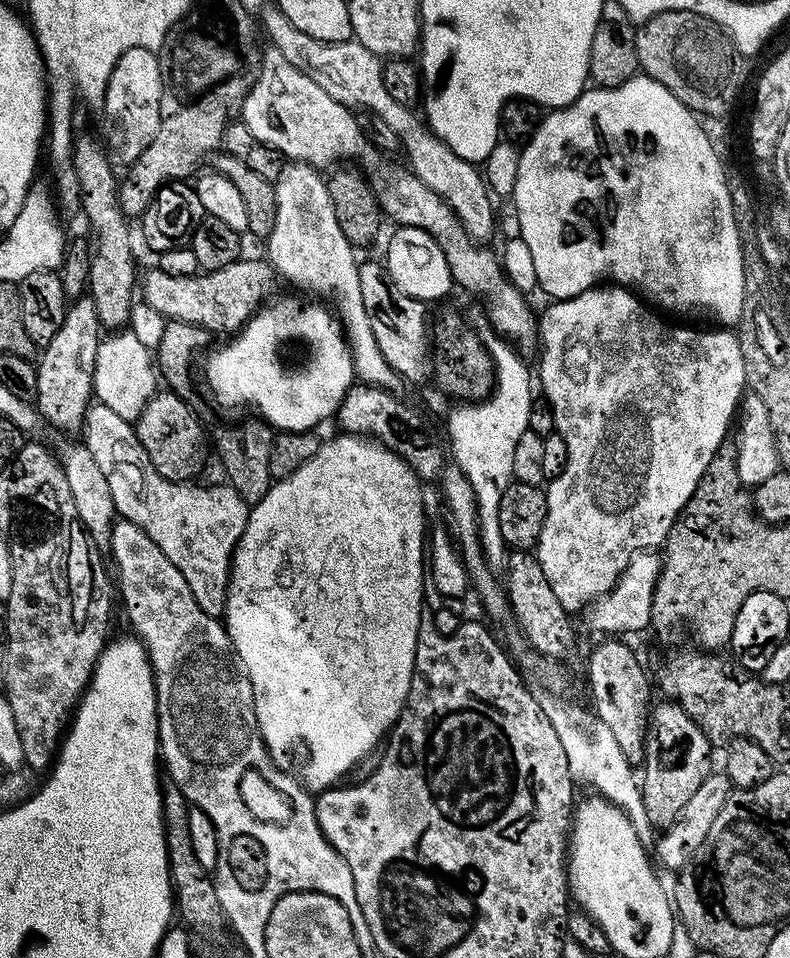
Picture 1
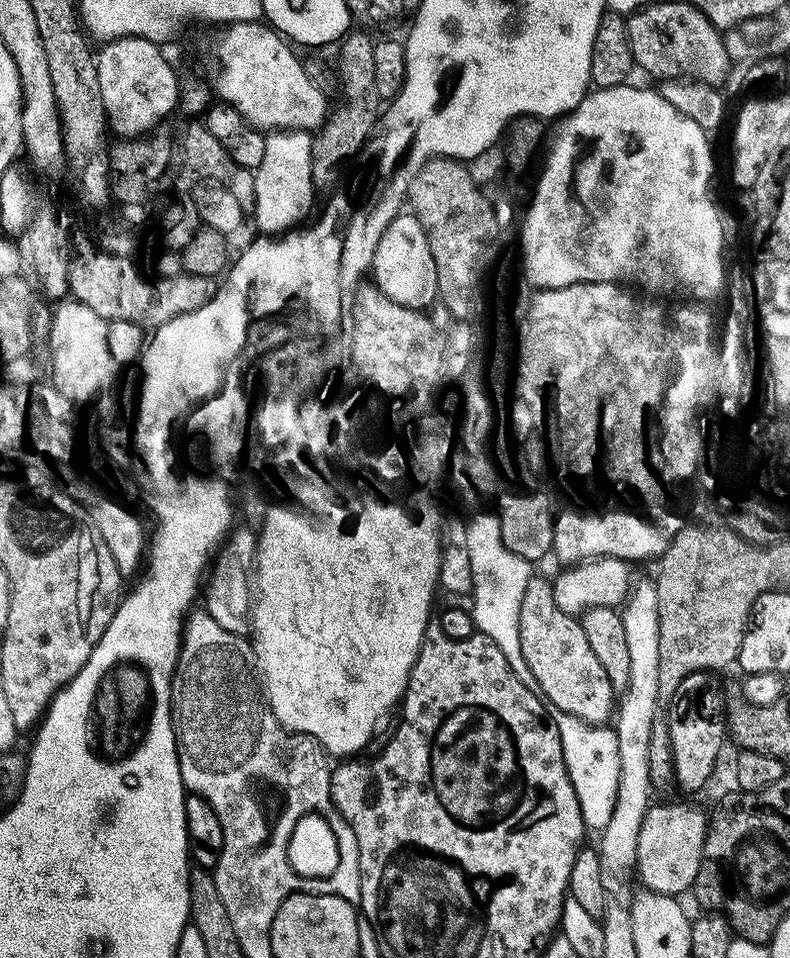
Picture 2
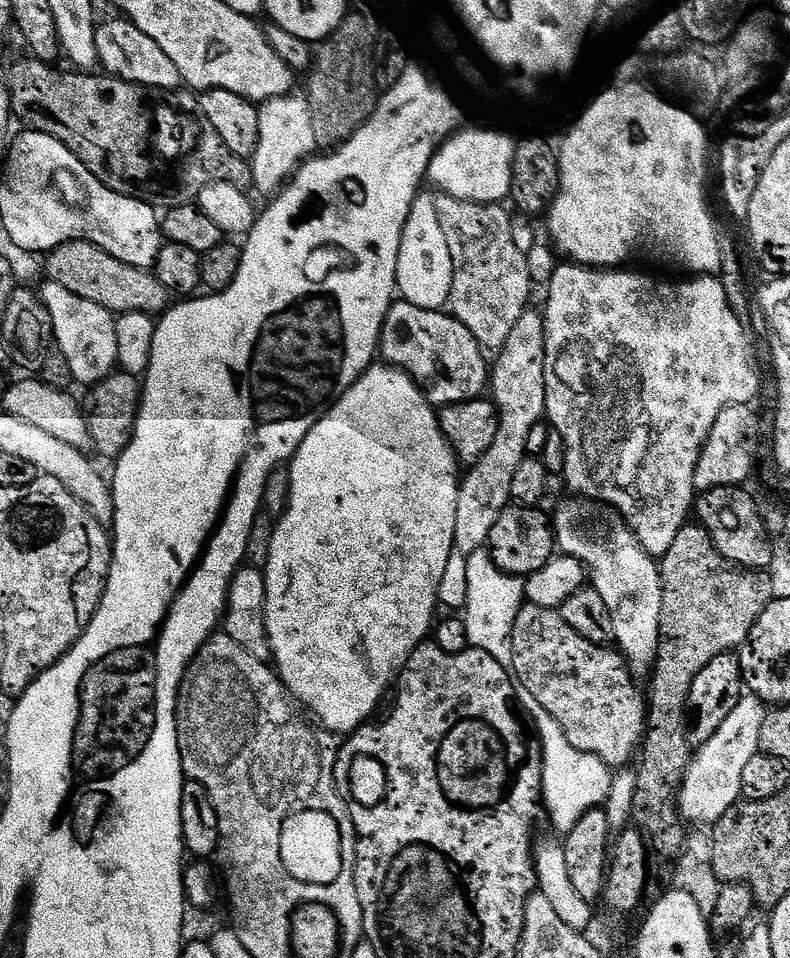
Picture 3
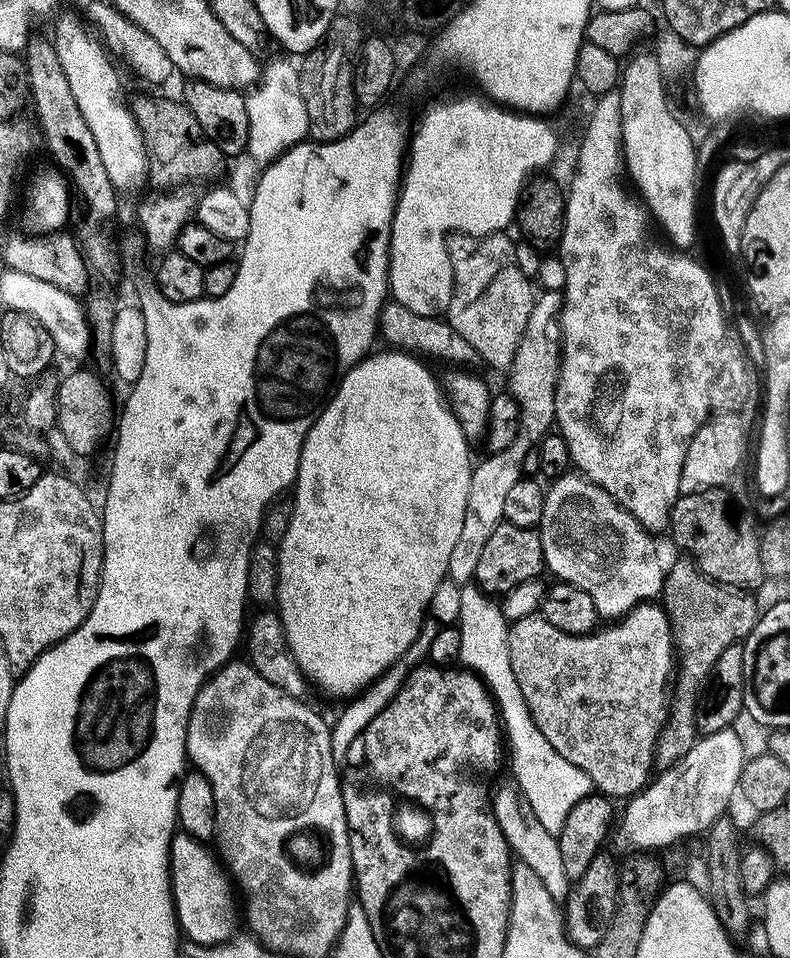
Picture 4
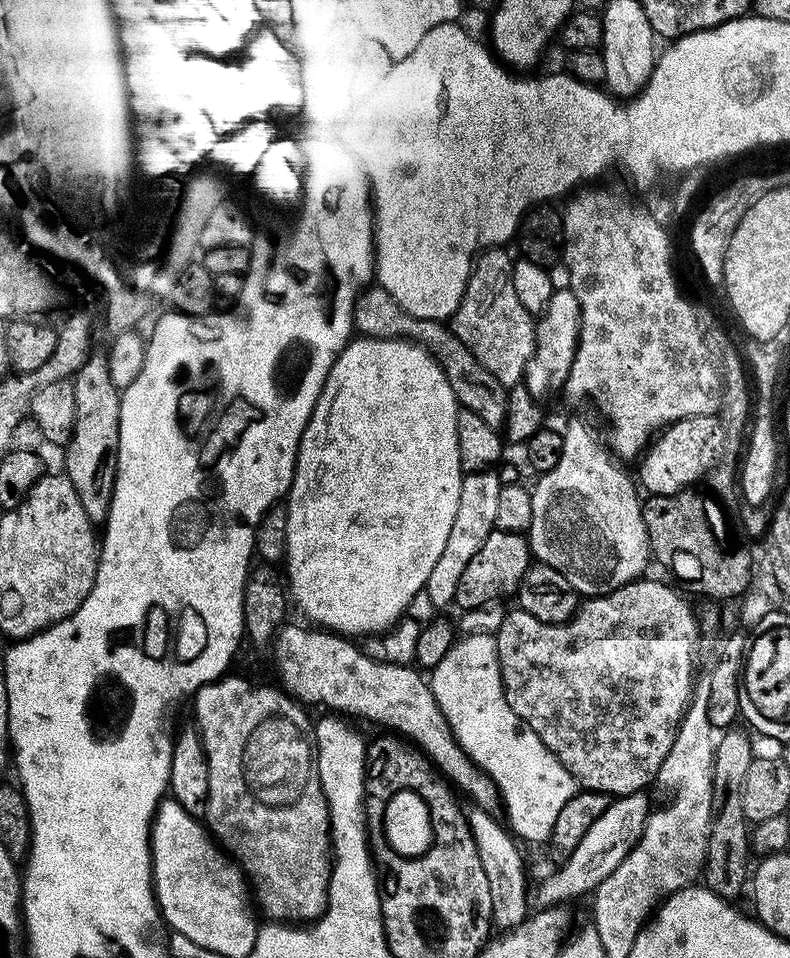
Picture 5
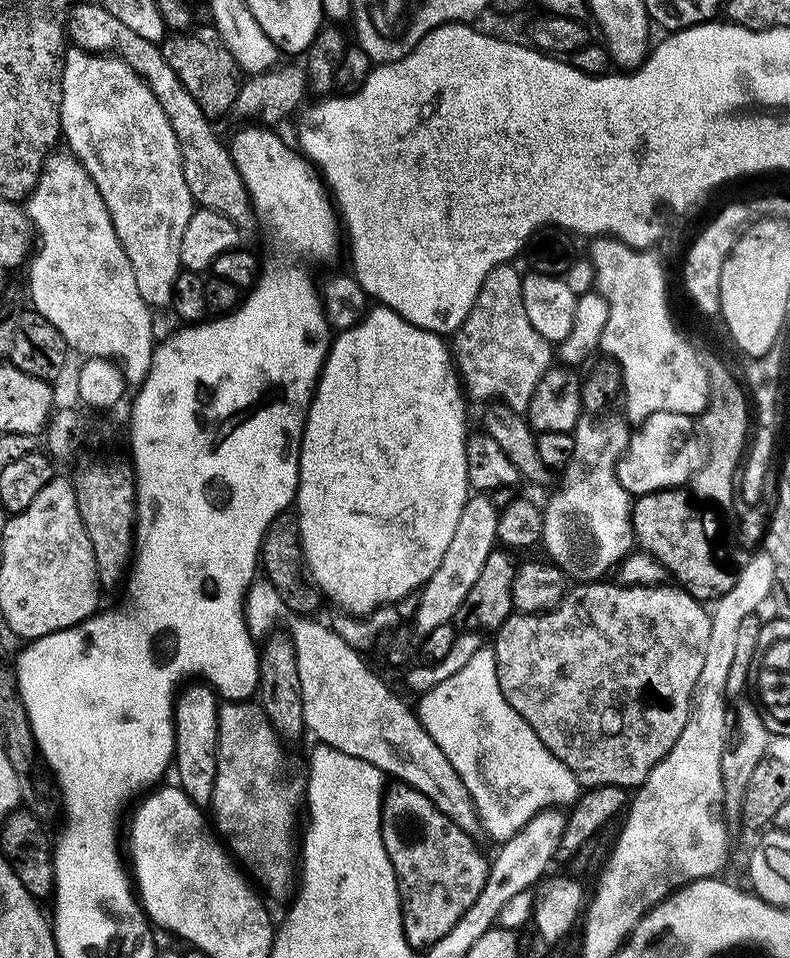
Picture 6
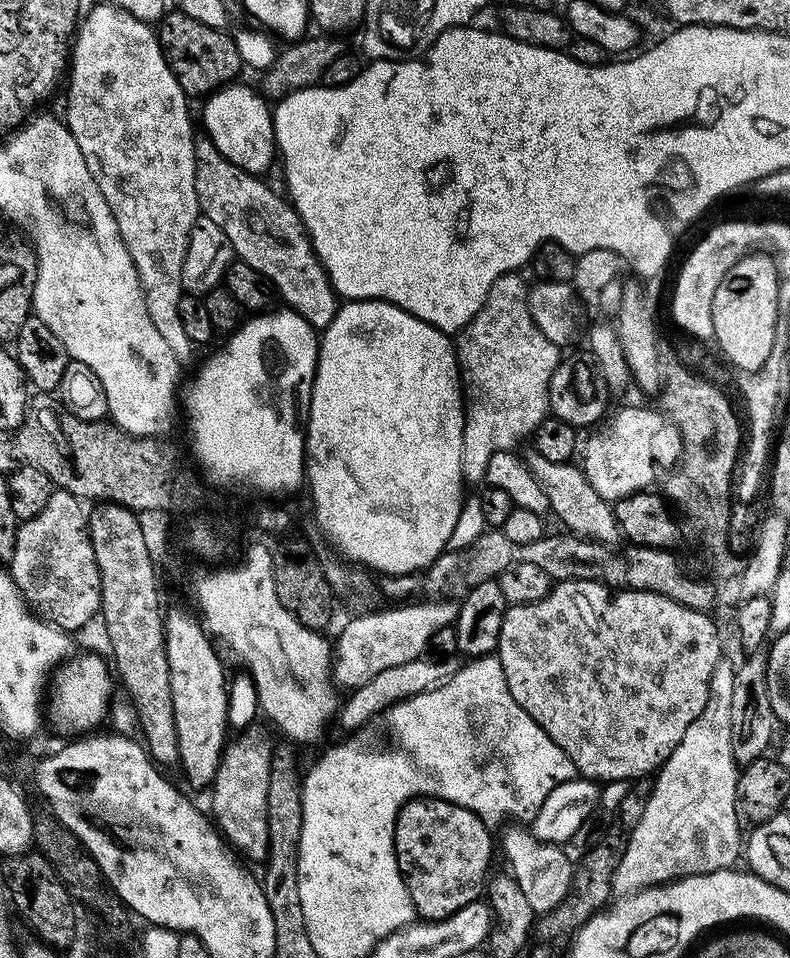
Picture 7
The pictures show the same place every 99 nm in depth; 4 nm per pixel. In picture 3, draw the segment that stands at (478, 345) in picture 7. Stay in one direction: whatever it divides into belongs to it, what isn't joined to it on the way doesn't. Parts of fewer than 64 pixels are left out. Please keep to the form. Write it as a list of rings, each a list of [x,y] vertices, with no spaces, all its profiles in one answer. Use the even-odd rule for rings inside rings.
[[[447,194],[435,197],[438,226],[442,226],[442,238],[452,263],[452,281],[448,291],[447,311],[455,316],[485,350],[499,350],[514,322],[529,307],[528,291],[534,288],[532,272],[528,269],[527,255],[518,250],[513,243],[511,222],[513,217],[504,206],[494,202],[477,202],[472,198],[457,198]]]

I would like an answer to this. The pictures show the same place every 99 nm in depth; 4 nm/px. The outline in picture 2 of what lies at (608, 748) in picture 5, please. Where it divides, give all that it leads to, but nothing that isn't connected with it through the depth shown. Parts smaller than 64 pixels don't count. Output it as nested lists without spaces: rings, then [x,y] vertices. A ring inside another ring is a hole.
[[[539,574],[529,579],[522,594],[522,610],[518,610],[516,634],[518,656],[524,659],[532,675],[531,683],[553,709],[557,708],[557,713],[597,726],[607,725],[613,719],[617,693],[610,678],[606,678],[606,670],[602,670],[602,662],[598,662],[594,650],[590,650],[590,642],[586,642],[579,619],[558,610],[551,579],[543,580]]]

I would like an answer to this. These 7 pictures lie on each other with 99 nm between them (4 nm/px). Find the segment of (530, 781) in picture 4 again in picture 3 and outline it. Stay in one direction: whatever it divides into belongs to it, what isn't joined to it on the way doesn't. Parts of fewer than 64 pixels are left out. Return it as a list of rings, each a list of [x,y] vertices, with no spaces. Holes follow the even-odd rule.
[[[487,547],[476,548],[465,555],[466,562],[466,602],[462,609],[462,619],[466,626],[466,634],[471,647],[491,652],[501,662],[509,659],[508,633],[514,626],[514,618],[518,614],[524,599],[524,580],[511,576],[496,568],[490,558]],[[517,687],[516,698],[521,709],[530,717],[540,741],[540,790],[543,807],[547,816],[549,814],[552,818],[557,833],[566,833],[570,826],[574,826],[574,822],[578,822],[578,818],[582,818],[582,814],[588,812],[588,809],[603,805],[605,798],[608,797],[613,773],[608,765],[602,763],[594,754],[572,746],[560,723],[550,714],[546,714],[542,706],[538,706],[538,701],[534,699],[534,694],[530,694],[530,690]]]

